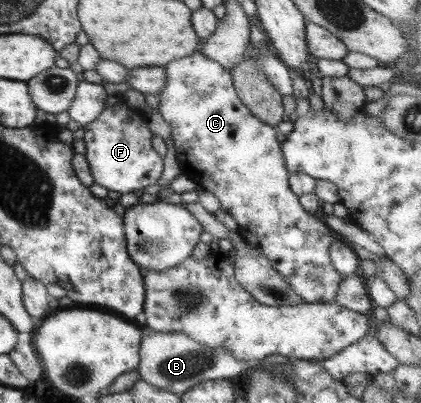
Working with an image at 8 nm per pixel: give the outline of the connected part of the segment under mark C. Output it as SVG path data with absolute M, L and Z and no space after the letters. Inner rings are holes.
M195 51L187 57L180 57L170 61L167 66L163 67L163 69L165 69L166 82L165 87L156 96L159 102L158 112L169 124L171 140L176 153L176 160L180 165L181 173L188 175L188 177L191 178L191 181L194 181L197 186L209 191L209 193L213 193L220 203L220 209L224 209L229 213L232 219L237 223L238 228L236 231L243 240L245 240L245 243L250 248L261 252L262 256L270 259L270 264L274 271L285 278L286 284L290 285L294 294L301 297L302 301L307 303L332 303L336 296L338 285L343 278L335 271L335 269L333 269L330 262L328 247L335 239L333 239L331 234L329 234L330 228L327 228L327 226L316 219L313 214L304 211L302 205L298 202L298 197L290 190L288 184L288 173L286 172L283 156L281 155L280 143L277 142L277 139L275 138L275 130L273 130L271 125L265 125L264 122L253 117L252 112L242 104L235 89L233 89L233 81L231 81L229 70L221 68L221 65L216 61L205 57L199 51Z

